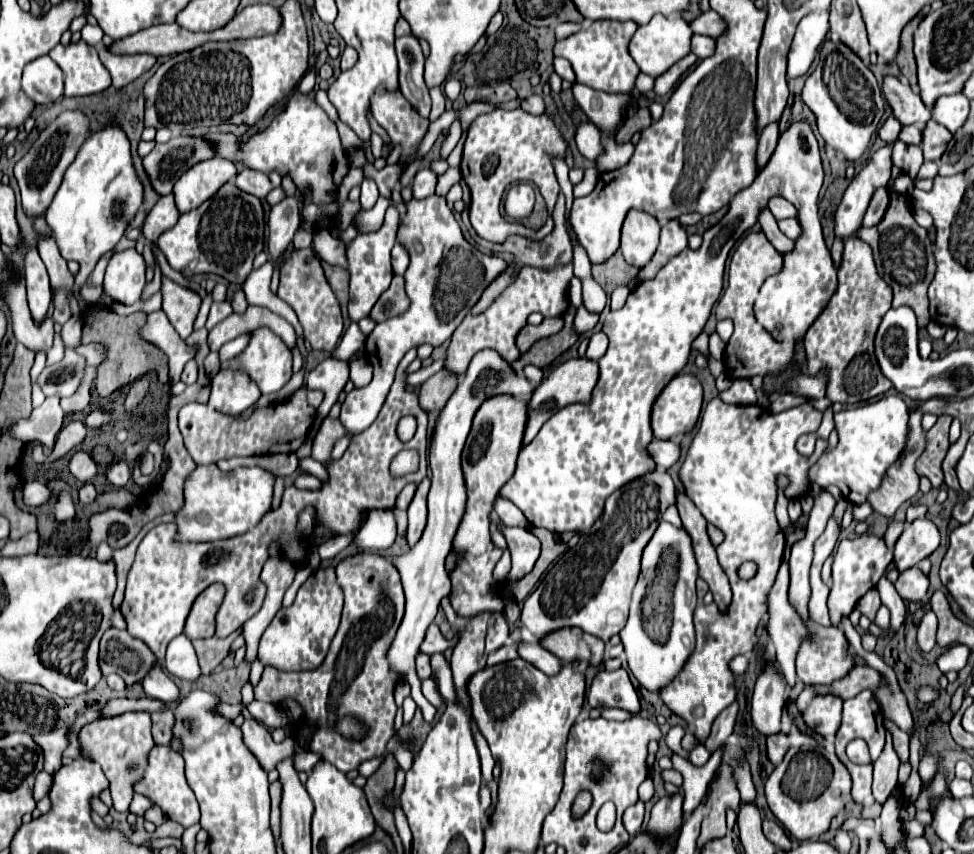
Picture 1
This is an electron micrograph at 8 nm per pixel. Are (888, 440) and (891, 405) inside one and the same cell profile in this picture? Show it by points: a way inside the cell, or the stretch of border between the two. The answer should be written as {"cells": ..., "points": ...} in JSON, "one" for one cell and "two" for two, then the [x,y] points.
{"cells":"one","points":[[887,439],[895,422]]}

